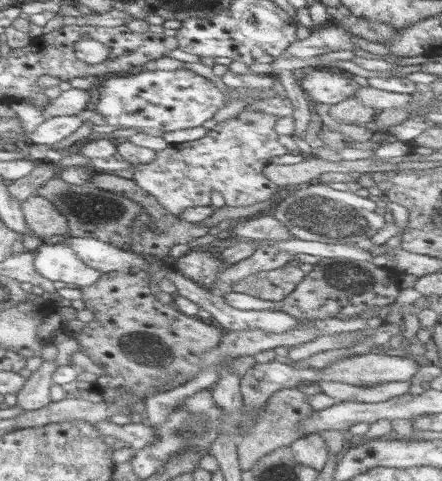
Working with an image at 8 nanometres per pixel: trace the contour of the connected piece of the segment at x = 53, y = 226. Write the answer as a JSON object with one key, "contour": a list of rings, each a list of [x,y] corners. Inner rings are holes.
{"contour":[[[32,195],[24,200],[20,209],[28,230],[42,241],[48,241],[51,236],[63,235],[68,231],[64,216],[40,196]]]}

